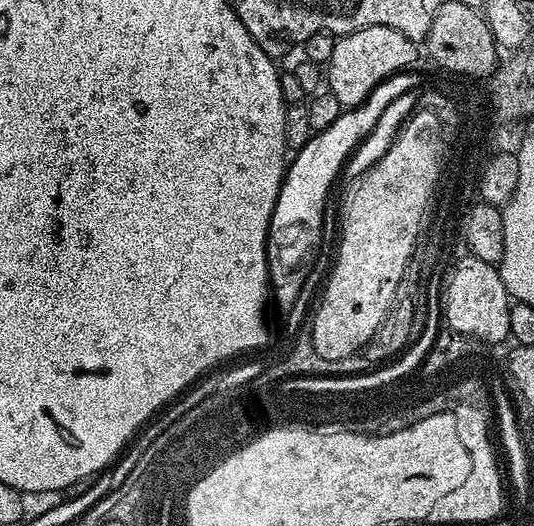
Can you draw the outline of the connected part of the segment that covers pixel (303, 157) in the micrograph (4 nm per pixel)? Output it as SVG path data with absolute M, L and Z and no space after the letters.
M402 72L393 74L390 78L380 82L364 102L352 108L342 109L339 120L331 124L331 128L323 128L316 131L301 150L296 151L297 158L288 163L285 171L285 183L281 185L279 200L275 204L275 212L271 216L273 221L273 246L269 246L269 254L273 254L273 278L271 281L277 282L277 298L281 298L281 310L293 306L293 294L297 294L297 286L301 286L301 281L305 280L305 274L301 274L301 262L305 262L305 254L309 254L309 246L313 246L313 238L317 238L317 226L321 226L321 206L331 202L329 193L333 190L333 181L341 174L341 169L345 166L345 161L353 154L353 149L376 128L381 122L381 117L396 104L400 98L405 98L417 85L421 78L414 72Z

